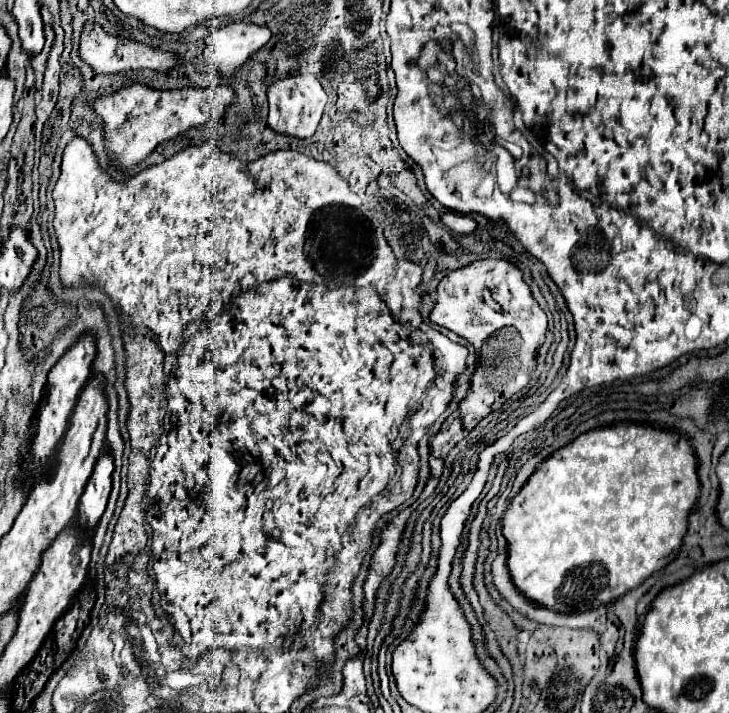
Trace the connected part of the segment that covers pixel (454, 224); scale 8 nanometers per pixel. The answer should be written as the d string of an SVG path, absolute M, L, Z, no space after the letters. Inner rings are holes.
M446 211L446 213L442 213L440 219L446 227L450 227L456 233L472 233L476 229L476 221L470 215L464 215L464 213Z

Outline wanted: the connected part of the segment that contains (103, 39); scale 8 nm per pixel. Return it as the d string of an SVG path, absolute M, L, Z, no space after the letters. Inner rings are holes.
M86 21L84 23L78 55L96 73L126 73L126 71L134 71L134 69L166 71L166 69L172 69L174 67L174 61L178 61L178 57L174 57L174 53L166 53L166 51L160 51L160 49L152 49L148 45L136 43L136 41L130 41L130 39L118 39L118 37L106 33L102 29L102 25L98 25L96 21Z

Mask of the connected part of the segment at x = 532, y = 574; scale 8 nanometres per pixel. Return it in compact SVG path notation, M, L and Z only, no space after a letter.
M608 425L600 429L592 429L572 443L564 445L556 453L552 453L548 459L544 459L534 475L526 481L526 485L520 489L520 493L512 499L508 509L502 515L502 535L508 541L508 571L510 579L516 585L516 589L532 603L540 607L548 607L556 613L582 613L596 609L598 605L606 605L624 593L638 587L644 579L648 579L654 571L660 571L664 565L668 565L682 545L682 539L686 535L686 515L694 507L700 493L700 481L696 473L696 457L694 451L686 439L686 435L678 431L658 429L650 425Z

